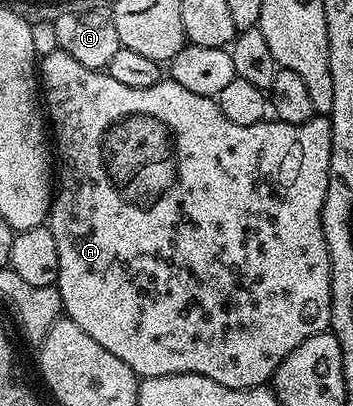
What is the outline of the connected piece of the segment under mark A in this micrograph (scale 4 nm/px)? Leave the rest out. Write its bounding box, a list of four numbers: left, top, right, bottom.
[37,46,331,388]

